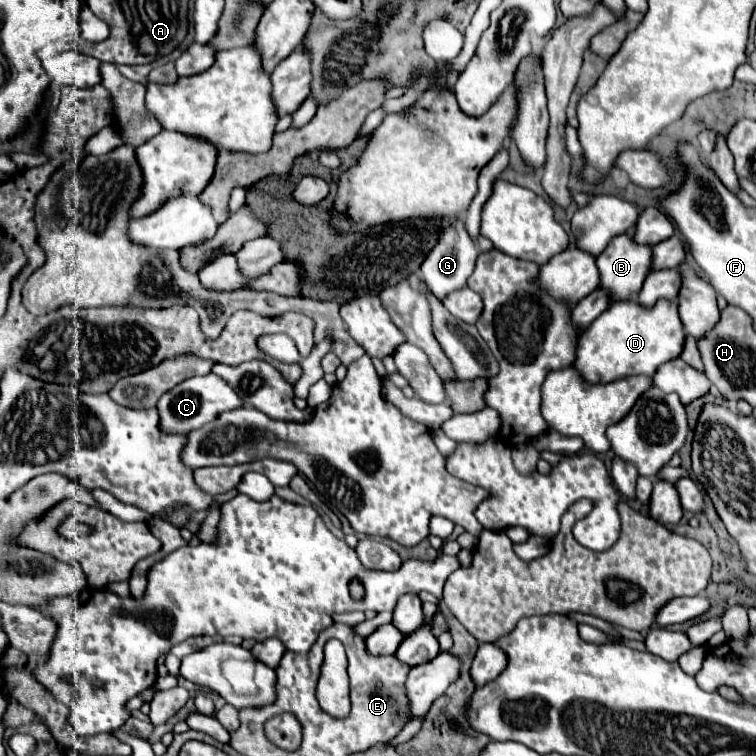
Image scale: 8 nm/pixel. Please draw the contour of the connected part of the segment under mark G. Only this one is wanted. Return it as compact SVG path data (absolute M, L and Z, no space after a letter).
M454 219L454 221L446 223L442 227L434 249L422 261L422 267L420 267L422 279L428 283L428 287L432 289L432 293L442 299L446 293L456 291L456 289L462 289L466 285L466 279L474 271L476 257L478 257L478 249L476 249L474 239L468 235L464 221L462 219Z

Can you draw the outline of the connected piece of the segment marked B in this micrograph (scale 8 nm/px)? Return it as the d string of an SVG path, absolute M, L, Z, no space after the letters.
M628 233L610 241L596 259L600 289L610 293L610 301L628 301L640 291L650 269L650 247L636 245Z

